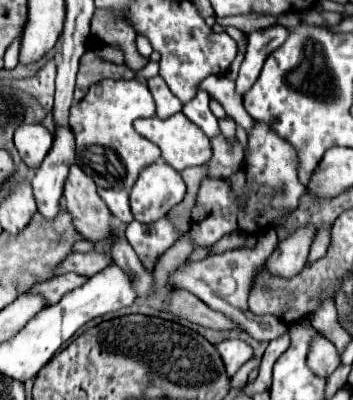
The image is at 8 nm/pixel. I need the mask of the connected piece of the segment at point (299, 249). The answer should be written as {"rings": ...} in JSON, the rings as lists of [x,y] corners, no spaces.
{"rings":[[[306,224],[300,226],[288,238],[280,240],[276,250],[268,258],[268,270],[276,272],[278,276],[296,276],[306,264],[314,236],[316,236],[316,226]]]}

